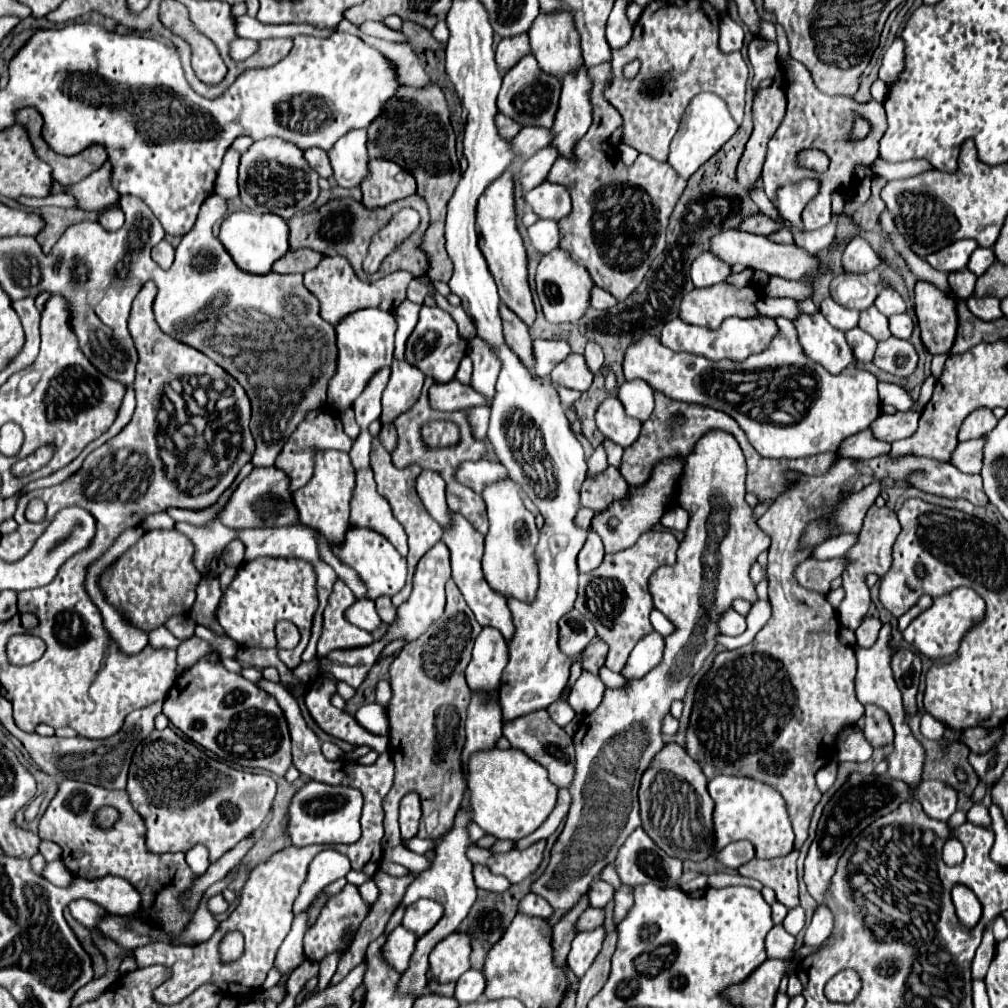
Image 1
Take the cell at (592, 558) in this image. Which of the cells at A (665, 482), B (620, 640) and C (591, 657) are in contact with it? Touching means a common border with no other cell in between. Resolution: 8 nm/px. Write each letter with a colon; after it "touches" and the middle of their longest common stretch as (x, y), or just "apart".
A: touches (600, 539)
B: touches (594, 569)
C: apart

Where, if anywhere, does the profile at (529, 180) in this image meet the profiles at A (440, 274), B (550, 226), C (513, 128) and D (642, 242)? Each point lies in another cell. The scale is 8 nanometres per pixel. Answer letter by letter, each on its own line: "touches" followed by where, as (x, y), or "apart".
A: apart
B: apart
C: apart
D: touches (551, 167)

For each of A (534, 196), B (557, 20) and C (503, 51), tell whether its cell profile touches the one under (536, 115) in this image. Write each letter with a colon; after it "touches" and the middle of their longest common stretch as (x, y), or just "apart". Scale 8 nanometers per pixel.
A: apart
B: touches (544, 70)
C: touches (516, 63)

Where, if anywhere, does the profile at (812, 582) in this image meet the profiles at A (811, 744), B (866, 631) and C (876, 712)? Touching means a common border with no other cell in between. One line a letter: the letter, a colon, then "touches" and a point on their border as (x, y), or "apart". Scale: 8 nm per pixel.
A: touches (801, 584)
B: apart
C: apart

